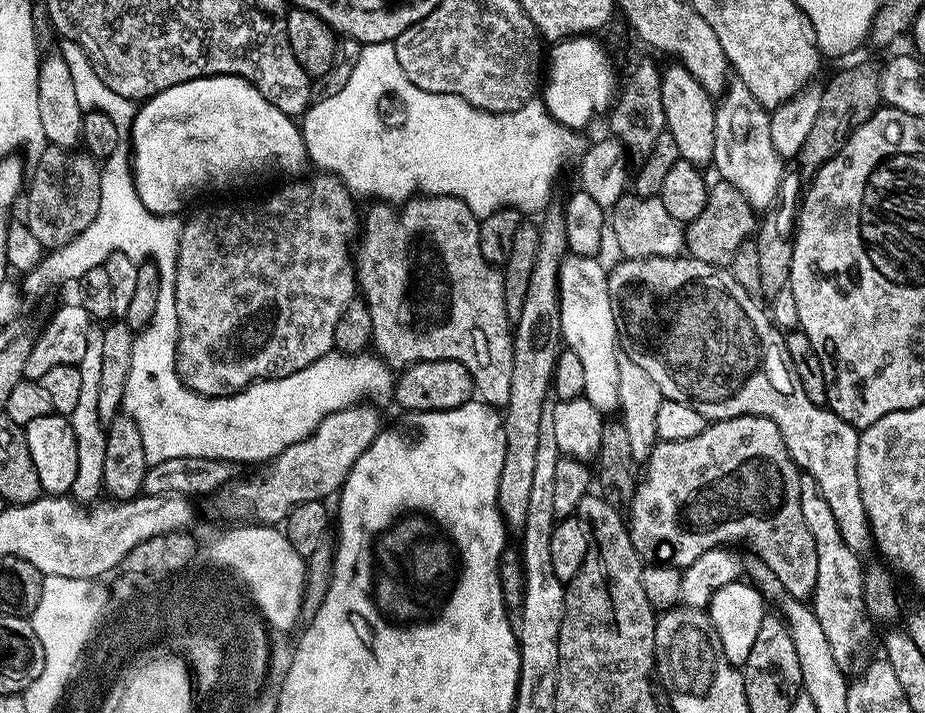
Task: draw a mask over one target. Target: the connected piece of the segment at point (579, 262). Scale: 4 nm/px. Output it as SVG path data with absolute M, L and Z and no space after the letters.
M567 255L560 267L560 334L567 351L578 354L586 377L583 399L590 402L602 414L612 414L620 407L618 398L618 366L622 355L618 343L618 313L610 298L608 272L599 264L596 256Z

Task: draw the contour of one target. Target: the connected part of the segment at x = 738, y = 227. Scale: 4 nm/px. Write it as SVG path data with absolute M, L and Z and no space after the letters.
M717 179L715 183L709 187L706 204L702 206L702 210L692 219L692 223L687 225L684 246L687 255L693 260L728 266L735 258L736 251L747 240L749 243L750 237L757 231L758 216L748 199L730 182Z

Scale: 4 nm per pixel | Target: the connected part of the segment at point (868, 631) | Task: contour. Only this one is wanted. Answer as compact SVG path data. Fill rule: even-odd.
M810 478L801 479L802 516L810 534L814 534L814 546L818 550L818 582L810 597L810 607L822 624L823 633L830 642L834 659L846 674L859 674L868 665L868 647L872 644L872 626L864 599L864 579L866 568L860 565L861 557L846 544L842 530L834 518L826 498L822 498L820 484Z

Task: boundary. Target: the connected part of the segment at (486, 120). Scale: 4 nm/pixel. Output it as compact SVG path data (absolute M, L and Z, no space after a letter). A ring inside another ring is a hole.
M392 42L363 45L361 54L358 56L358 62L354 66L354 70L351 71L350 78L346 81L346 86L337 95L315 102L308 108L302 116L302 131L304 145L308 147L308 157L311 163L313 165L316 163L318 166L316 168L323 170L325 173L339 176L344 181L348 191L357 197L376 196L372 198L379 198L384 202L403 202L412 199L417 194L453 196L462 202L466 202L466 206L472 208L472 213L477 218L489 216L503 208L517 208L522 214L540 211L543 213L549 207L547 204L552 198L552 183L559 178L564 164L570 163L572 159L573 163L586 147L586 141L580 137L583 135L579 131L562 127L548 112L543 99L533 98L530 102L526 102L526 106L522 106L513 112L483 112L481 108L476 108L460 96L438 94L414 86L414 82L410 82L410 78L406 78L406 70L402 70L402 66L398 62L396 45Z

